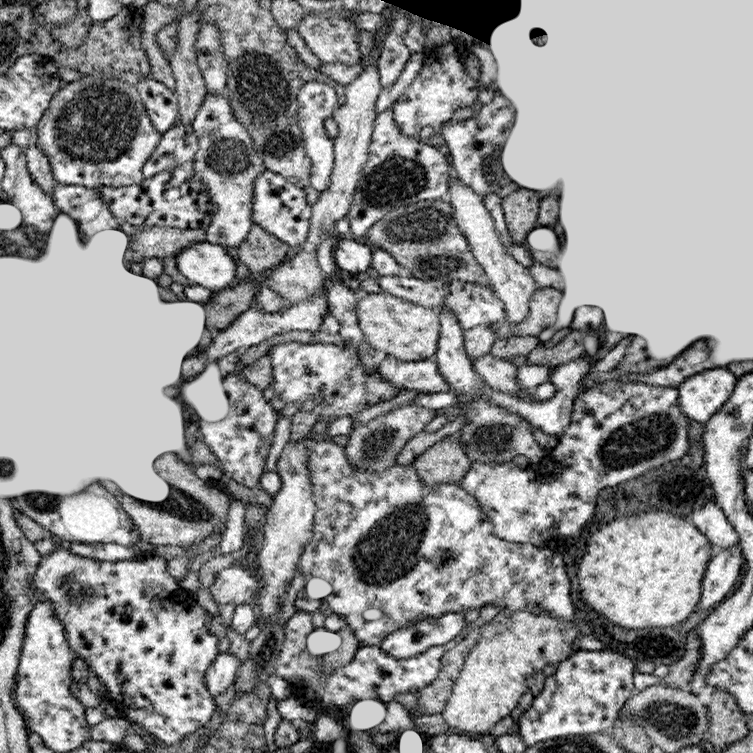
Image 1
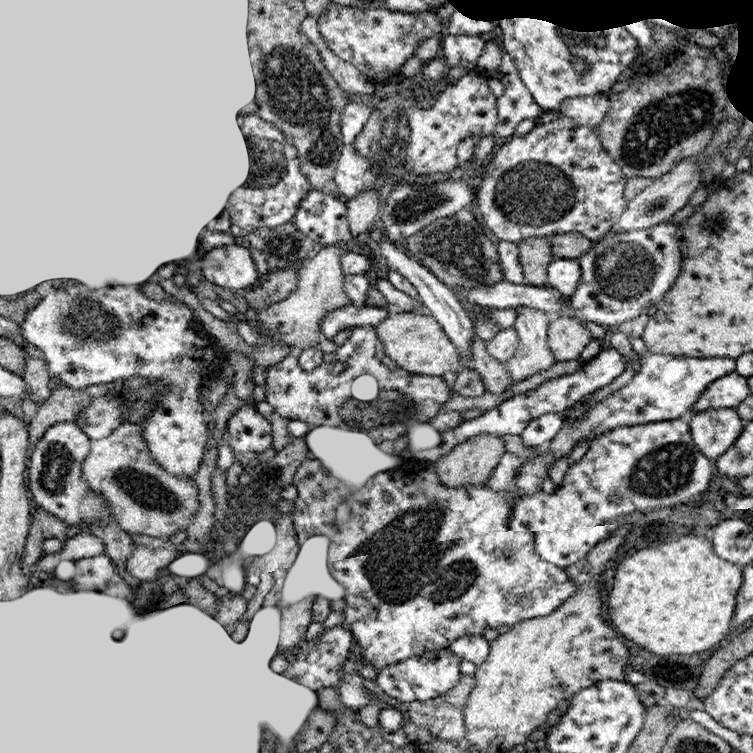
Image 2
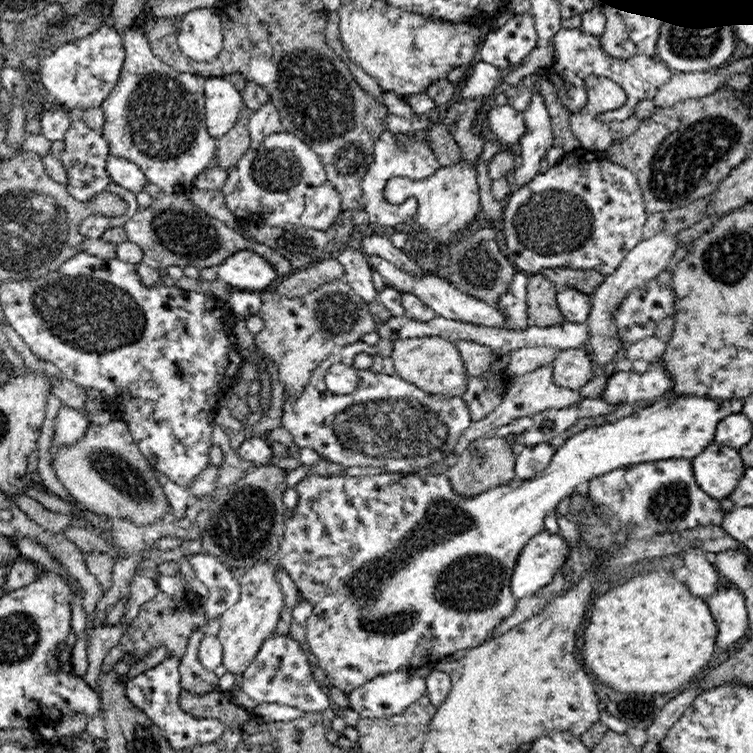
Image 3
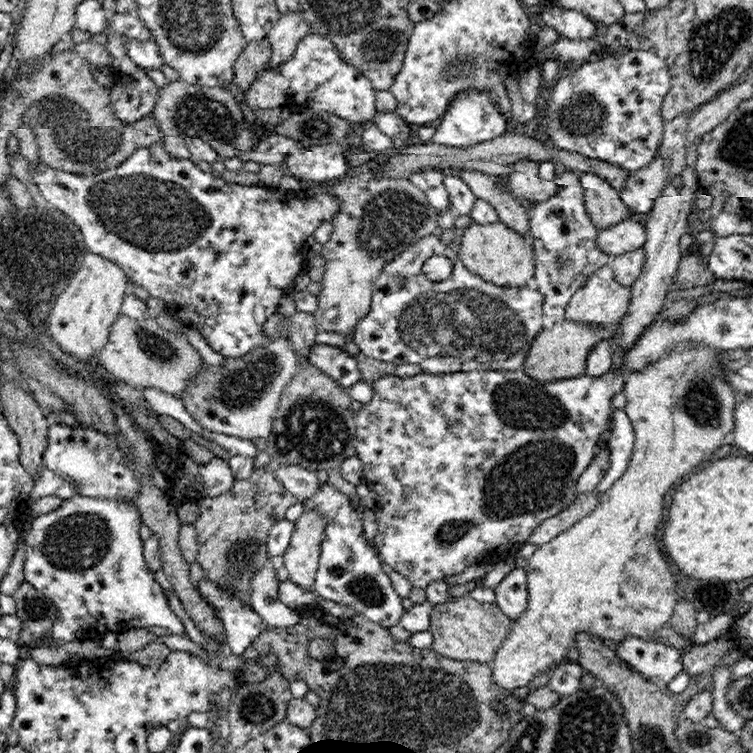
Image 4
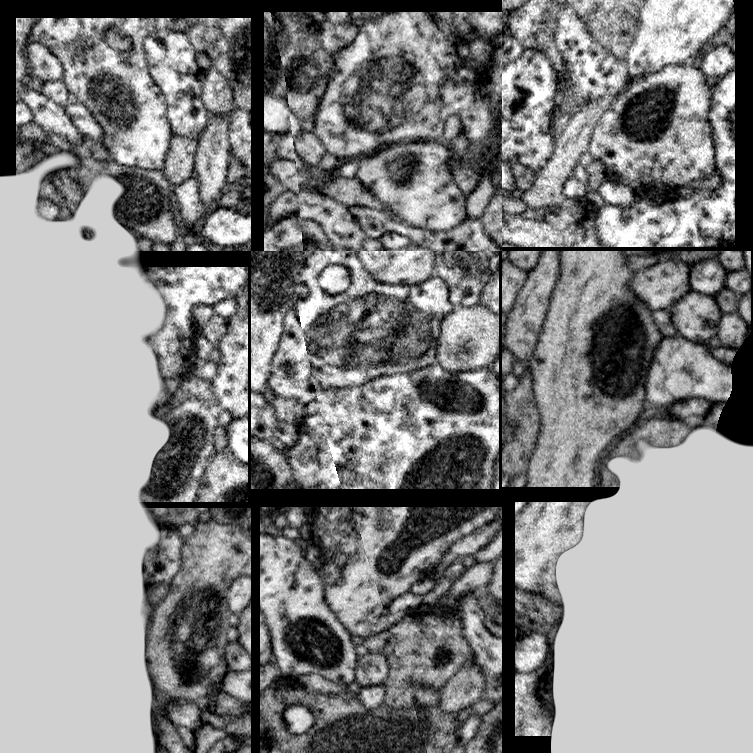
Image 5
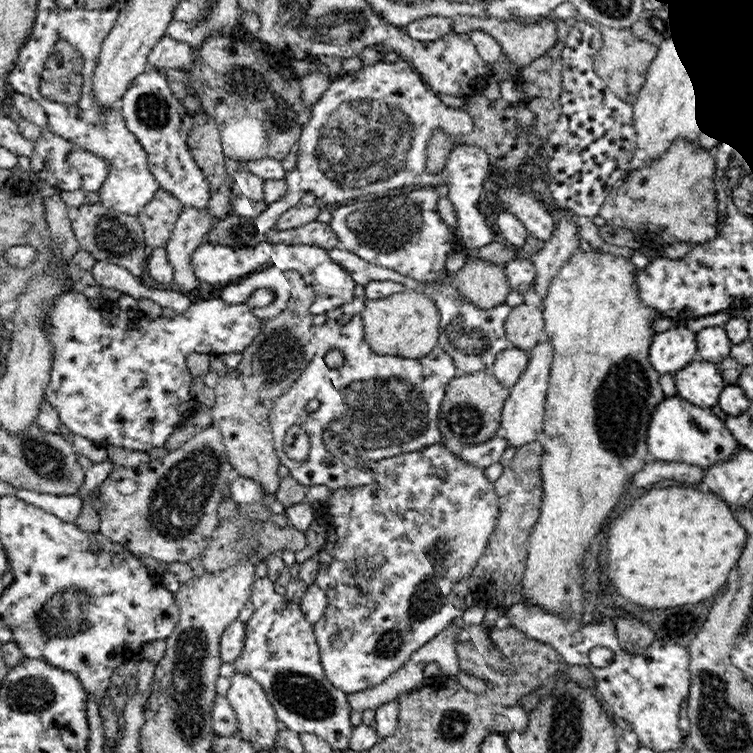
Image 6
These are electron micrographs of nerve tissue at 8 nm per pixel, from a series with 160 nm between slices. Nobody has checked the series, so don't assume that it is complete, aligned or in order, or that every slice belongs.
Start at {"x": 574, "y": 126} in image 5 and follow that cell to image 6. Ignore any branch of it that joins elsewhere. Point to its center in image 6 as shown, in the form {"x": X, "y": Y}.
{"x": 553, "y": 256}

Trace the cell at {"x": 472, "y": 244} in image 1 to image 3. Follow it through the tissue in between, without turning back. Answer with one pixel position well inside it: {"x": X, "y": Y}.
{"x": 535, "y": 392}

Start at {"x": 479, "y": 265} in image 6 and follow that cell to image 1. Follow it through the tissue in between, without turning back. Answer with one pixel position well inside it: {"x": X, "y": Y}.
{"x": 520, "y": 210}

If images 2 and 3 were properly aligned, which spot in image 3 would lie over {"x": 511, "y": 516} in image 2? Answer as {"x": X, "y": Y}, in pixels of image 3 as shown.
{"x": 506, "y": 542}

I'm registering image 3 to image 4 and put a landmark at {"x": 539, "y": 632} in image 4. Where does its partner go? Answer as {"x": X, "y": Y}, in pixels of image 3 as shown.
{"x": 468, "y": 738}

